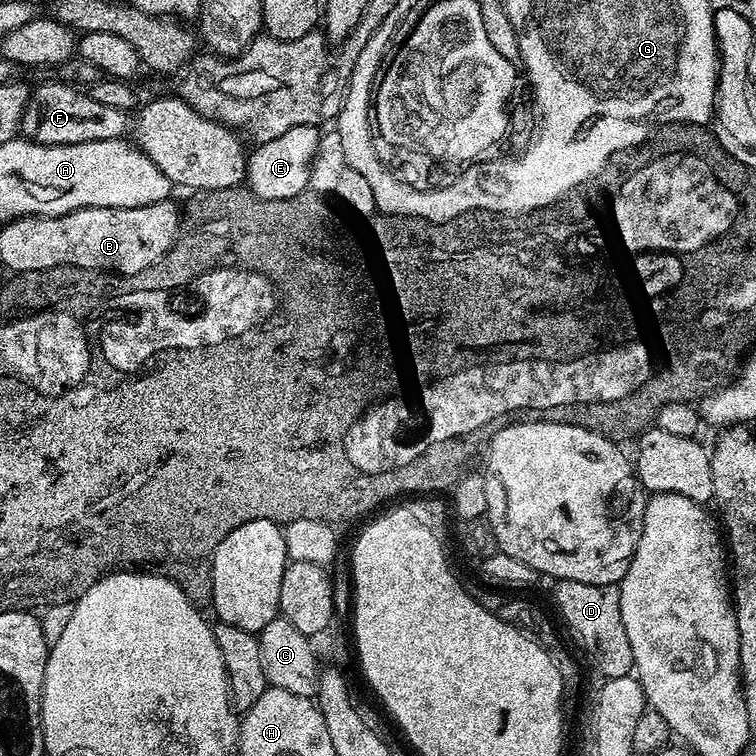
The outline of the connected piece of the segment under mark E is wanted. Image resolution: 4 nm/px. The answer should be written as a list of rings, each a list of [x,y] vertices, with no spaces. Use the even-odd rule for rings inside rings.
[[[317,125],[294,126],[278,138],[265,144],[256,144],[246,160],[246,184],[256,196],[267,200],[294,198],[309,187],[312,162],[319,150],[321,129]]]

